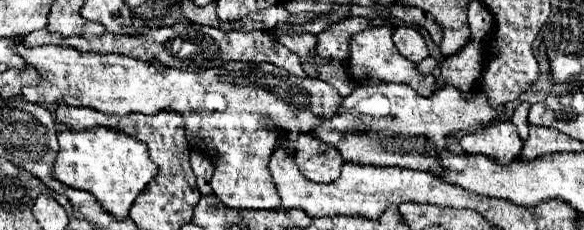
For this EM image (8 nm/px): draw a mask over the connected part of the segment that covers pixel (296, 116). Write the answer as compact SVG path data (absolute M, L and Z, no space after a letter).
M40 45L34 49L22 49L22 57L40 73L40 81L22 89L22 97L31 103L68 103L76 107L94 107L104 111L106 115L124 117L128 113L146 113L154 115L162 109L178 111L186 119L186 131L194 135L186 135L192 149L206 155L216 171L212 175L212 191L226 205L234 209L276 209L280 207L280 197L276 195L276 187L268 169L268 159L276 147L276 137L270 133L272 127L286 129L290 133L290 149L294 151L294 141L298 133L310 133L316 123L328 119L338 111L342 97L338 91L318 79L310 77L294 77L276 65L258 63L246 65L246 61L230 61L228 65L220 65L214 69L190 73L182 69L166 69L156 71L154 65L122 57L116 53L78 53L78 49L60 47L60 45Z

